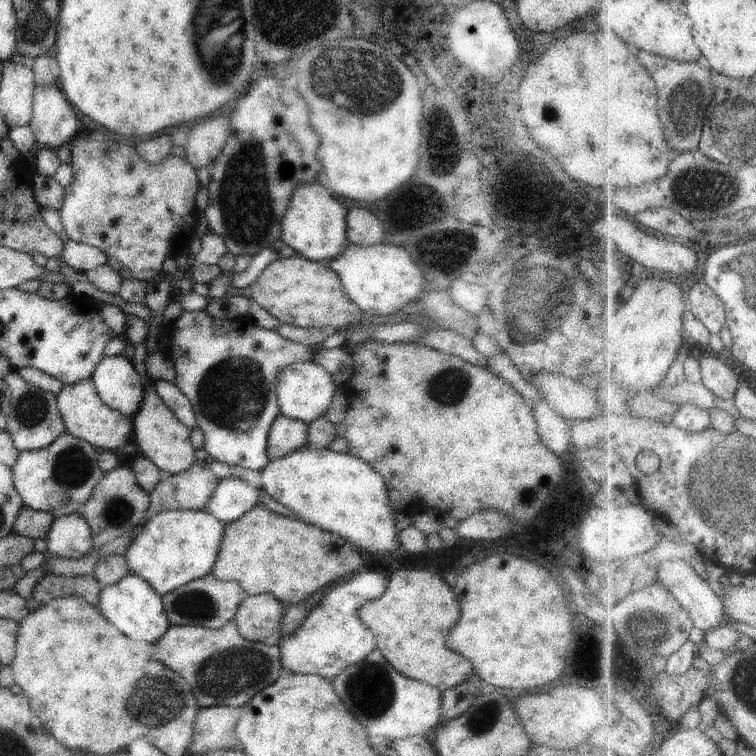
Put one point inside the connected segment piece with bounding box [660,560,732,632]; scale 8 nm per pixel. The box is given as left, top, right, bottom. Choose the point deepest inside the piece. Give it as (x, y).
(692, 590)

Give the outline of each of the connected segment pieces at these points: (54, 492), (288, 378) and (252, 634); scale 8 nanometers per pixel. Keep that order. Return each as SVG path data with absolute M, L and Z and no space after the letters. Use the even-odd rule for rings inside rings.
M64 432L46 448L20 451L16 464L11 468L14 488L24 505L53 514L54 518L79 513L104 473L97 465L98 453L85 440Z
M315 361L296 362L286 366L276 376L276 386L274 386L281 414L292 420L301 420L307 425L312 424L317 418L324 417L330 408L336 385L330 373Z
M256 594L242 600L233 622L238 632L252 643L278 645L285 605L272 594Z

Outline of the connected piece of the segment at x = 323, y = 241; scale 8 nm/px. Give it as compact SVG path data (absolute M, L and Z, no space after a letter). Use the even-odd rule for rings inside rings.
M317 181L298 184L281 220L280 240L308 260L332 260L346 250L347 212L342 200L329 194L327 188Z

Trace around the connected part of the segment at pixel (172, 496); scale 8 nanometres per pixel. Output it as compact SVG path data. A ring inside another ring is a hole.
M194 463L188 470L165 474L152 492L152 503L148 516L164 510L204 510L210 496L216 490L219 477L206 470L202 464Z

